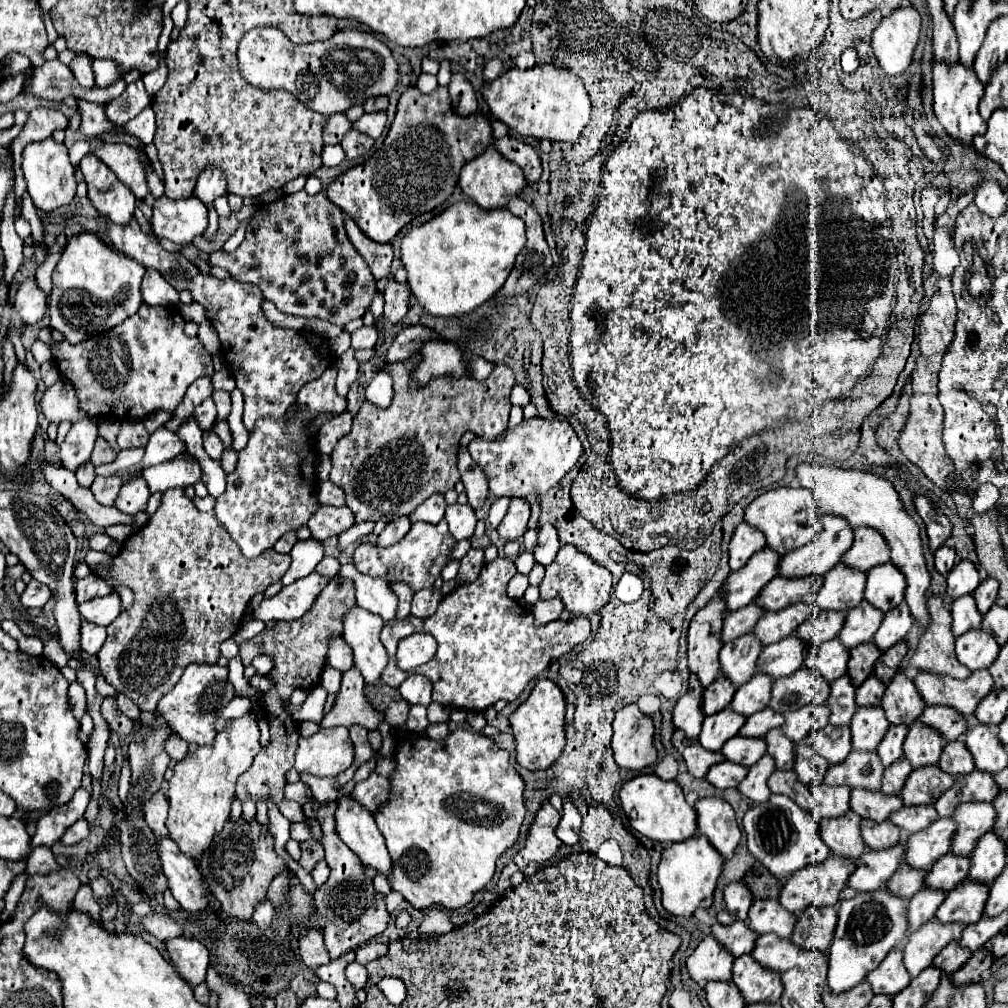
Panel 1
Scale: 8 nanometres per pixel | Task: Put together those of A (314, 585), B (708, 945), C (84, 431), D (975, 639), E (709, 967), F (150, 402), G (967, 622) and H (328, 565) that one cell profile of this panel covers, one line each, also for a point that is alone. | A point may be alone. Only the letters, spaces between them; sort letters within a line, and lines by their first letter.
A
B E
C
D
F
G
H

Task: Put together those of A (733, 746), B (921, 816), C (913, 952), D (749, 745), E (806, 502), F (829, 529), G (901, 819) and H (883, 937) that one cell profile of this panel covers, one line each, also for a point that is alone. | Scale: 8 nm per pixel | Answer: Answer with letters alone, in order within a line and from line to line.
A D
B G
C
E
F
H

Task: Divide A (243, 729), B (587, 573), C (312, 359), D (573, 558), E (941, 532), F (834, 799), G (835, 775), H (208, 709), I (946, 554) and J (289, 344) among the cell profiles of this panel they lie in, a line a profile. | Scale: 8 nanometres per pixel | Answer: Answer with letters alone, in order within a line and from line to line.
A
B D
C J
E
F
G
H
I

